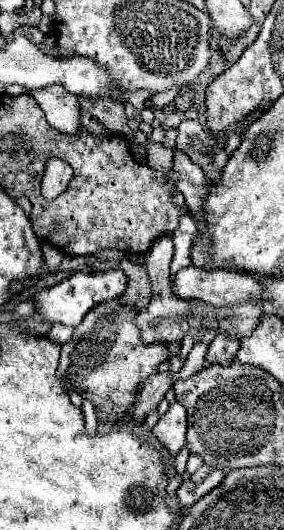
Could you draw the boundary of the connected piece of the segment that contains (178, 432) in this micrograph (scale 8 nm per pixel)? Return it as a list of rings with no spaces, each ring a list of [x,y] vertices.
[[[172,402],[168,412],[152,428],[152,434],[170,456],[176,456],[186,446],[186,408],[180,402]]]

